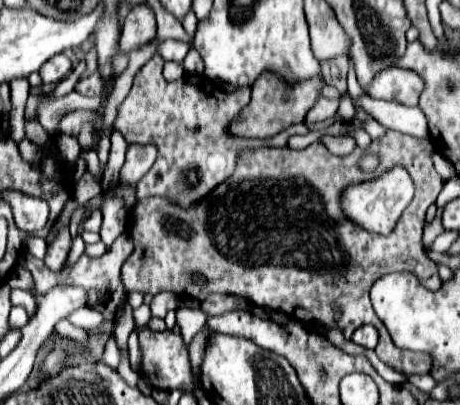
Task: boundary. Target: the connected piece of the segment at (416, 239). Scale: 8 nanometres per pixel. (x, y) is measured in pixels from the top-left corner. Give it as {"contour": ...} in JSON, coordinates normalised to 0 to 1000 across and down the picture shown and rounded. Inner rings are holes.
{"contour":[[[843,323],[835,343],[813,343],[796,378],[826,388],[826,407],[809,427],[791,427],[787,417],[778,417],[778,398],[787,383],[783,368],[774,368],[752,388],[722,383],[700,353],[678,353],[657,373],[639,373],[626,363],[622,368],[570,363],[557,373],[526,373],[509,432],[491,452],[474,457],[439,501],[430,501],[413,521],[383,511],[357,486],[326,486],[326,491],[296,496],[291,541],[287,541],[291,570],[283,570],[291,590],[291,620],[278,635],[278,644],[265,654],[265,699],[274,723],[304,719],[304,723],[339,728],[348,719],[374,719],[387,733],[413,728],[430,743],[443,743],[457,723],[474,719],[474,723],[530,733],[565,758],[613,768],[648,793],[700,798],[700,802],[726,802],[726,758],[735,758],[743,778],[730,807],[743,812],[752,837],[761,837],[770,812],[778,812],[791,798],[804,798],[822,812],[826,827],[826,842],[817,852],[817,877],[826,881],[826,891],[835,891],[857,916],[883,931],[935,921],[939,886],[930,872],[865,862],[857,852],[835,798],[817,783],[800,723],[817,689],[857,669],[900,674],[909,694],[935,719],[952,719],[952,709],[961,709],[961,694],[948,669],[948,649],[935,644],[926,615],[917,610],[917,565],[913,565],[913,551],[926,536],[926,516],[948,496],[952,477],[961,472],[961,437],[948,427],[939,407],[935,393],[939,358],[930,343],[909,343],[865,323]],[[857,407],[878,407],[891,422],[904,457],[900,496],[870,536],[857,570],[839,585],[770,560],[761,546],[752,546],[752,536],[739,521],[739,472],[757,457],[804,447]],[[417,669],[443,674],[452,684],[452,699],[443,709],[422,704],[413,684]]]}

